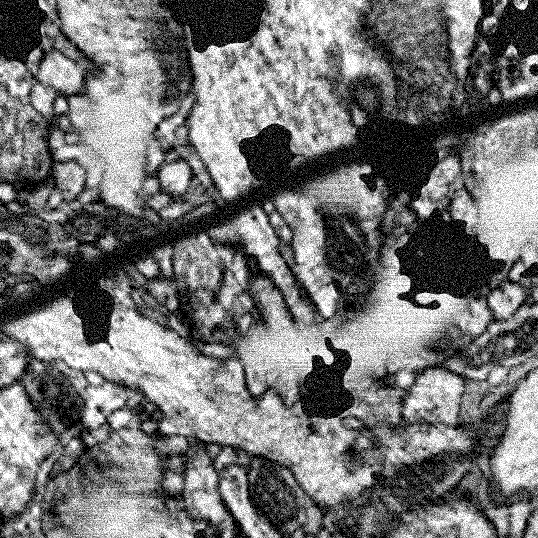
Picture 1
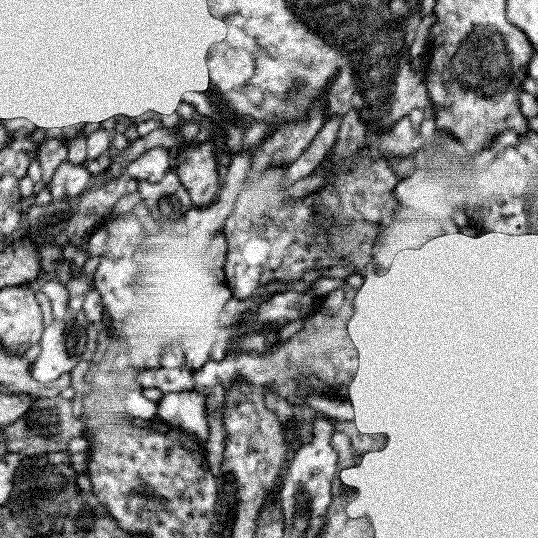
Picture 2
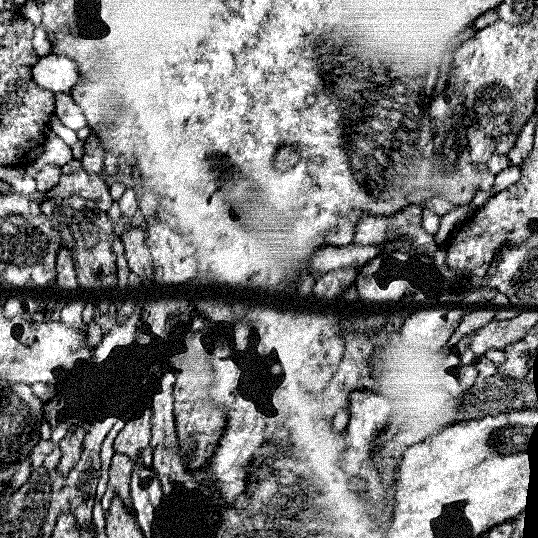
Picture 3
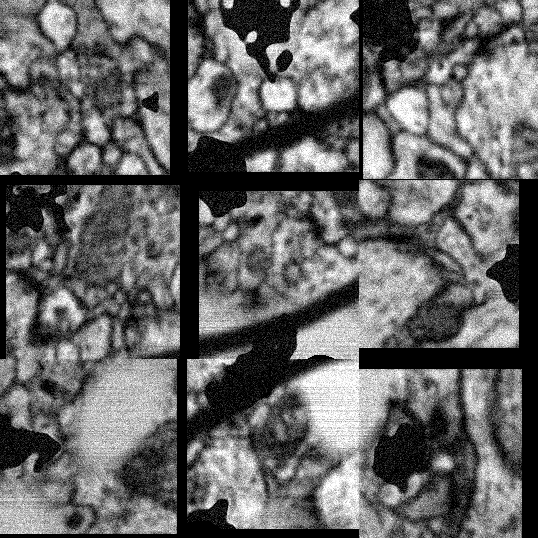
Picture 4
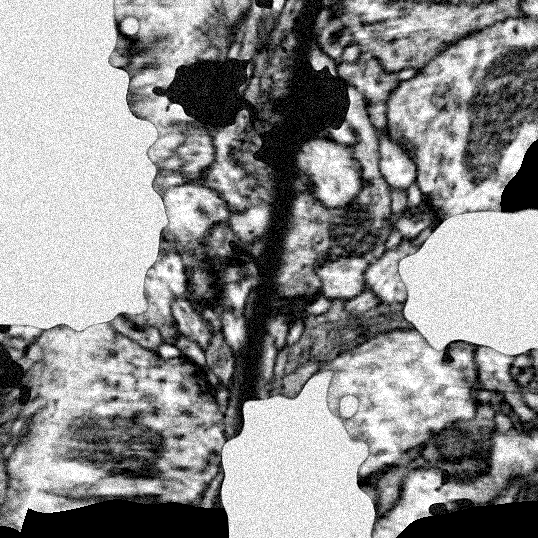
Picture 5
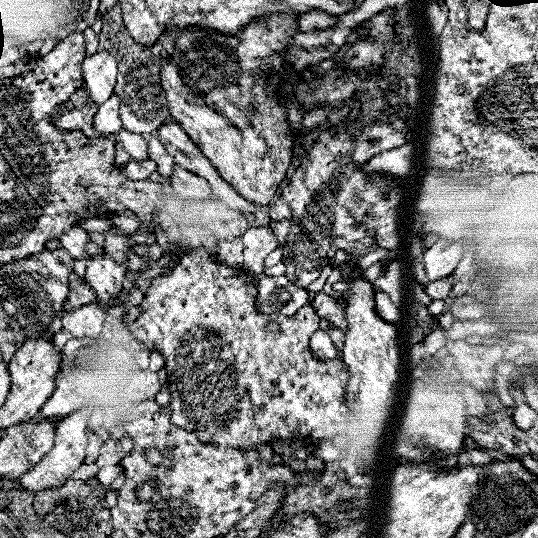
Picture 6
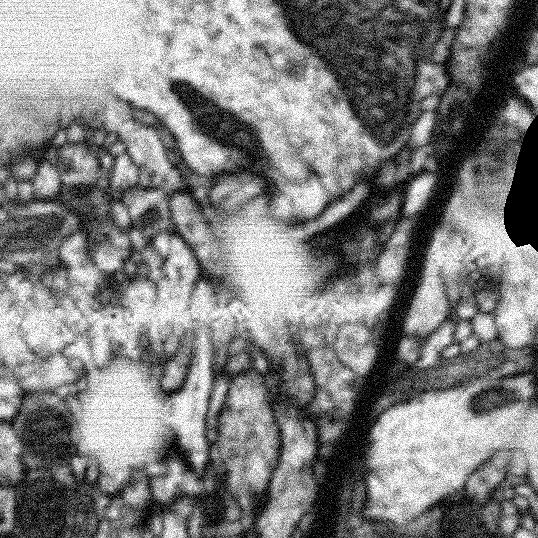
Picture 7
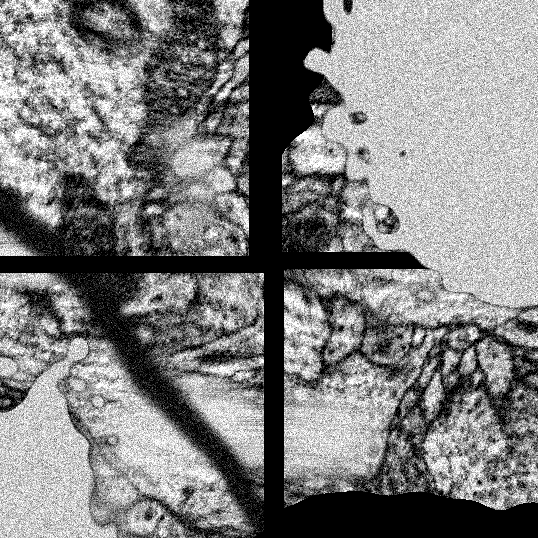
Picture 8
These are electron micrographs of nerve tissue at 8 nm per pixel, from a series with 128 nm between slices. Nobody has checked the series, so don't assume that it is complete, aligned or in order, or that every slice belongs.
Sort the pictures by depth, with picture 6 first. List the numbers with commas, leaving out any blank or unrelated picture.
6, 4, 5, 2, 7, 3, 1, 8

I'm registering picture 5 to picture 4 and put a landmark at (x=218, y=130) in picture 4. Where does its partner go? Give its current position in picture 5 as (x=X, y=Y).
(x=340, y=209)

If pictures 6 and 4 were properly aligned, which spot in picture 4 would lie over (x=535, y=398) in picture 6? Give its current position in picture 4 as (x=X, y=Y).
(x=510, y=218)

